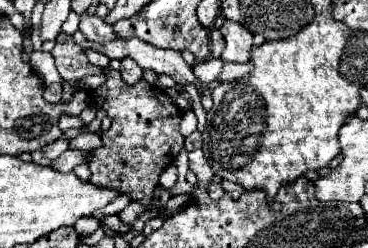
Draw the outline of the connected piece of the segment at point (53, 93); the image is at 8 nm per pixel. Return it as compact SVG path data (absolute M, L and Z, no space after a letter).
M59 83L45 85L43 99L45 99L45 101L49 101L49 103L59 103L59 101L61 101L61 85L59 85Z

